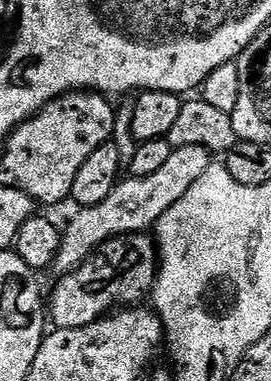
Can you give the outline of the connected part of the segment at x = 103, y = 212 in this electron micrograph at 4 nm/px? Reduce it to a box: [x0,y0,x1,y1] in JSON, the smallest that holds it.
[53,146,212,274]

